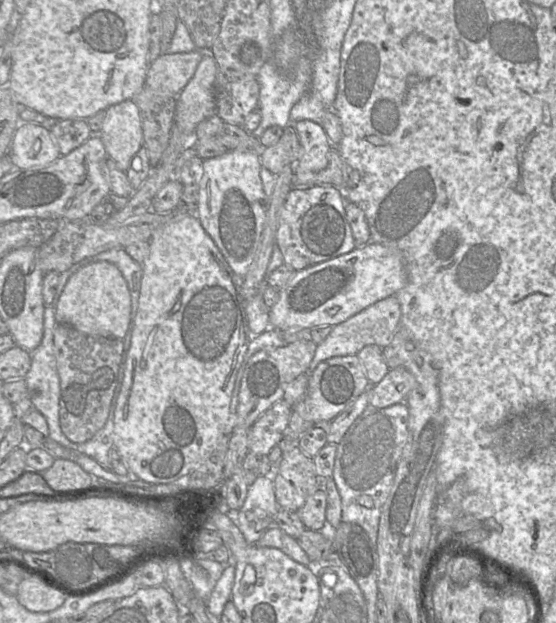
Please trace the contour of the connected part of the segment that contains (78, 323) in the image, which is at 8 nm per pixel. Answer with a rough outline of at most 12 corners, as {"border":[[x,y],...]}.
{"border":[[87,265],[67,281],[57,323],[123,340],[131,295],[119,269]]}

